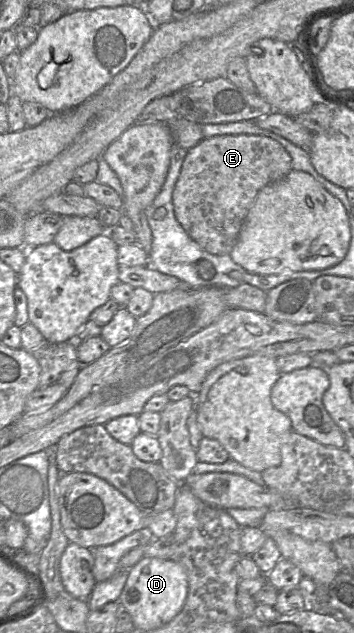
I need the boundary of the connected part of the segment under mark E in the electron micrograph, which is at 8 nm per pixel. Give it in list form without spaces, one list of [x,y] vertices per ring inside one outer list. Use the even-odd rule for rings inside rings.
[[[240,134],[205,138],[188,150],[175,185],[176,219],[202,249],[214,255],[229,255],[259,191],[291,170],[291,156],[269,137]]]

